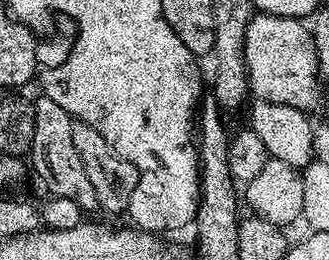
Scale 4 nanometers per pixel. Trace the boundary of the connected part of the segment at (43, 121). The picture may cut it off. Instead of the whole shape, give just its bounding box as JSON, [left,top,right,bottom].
[28,94,97,213]

